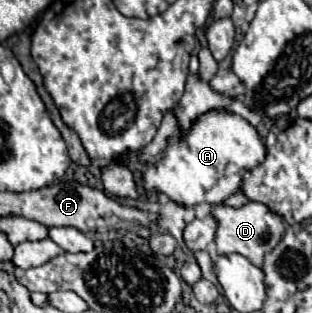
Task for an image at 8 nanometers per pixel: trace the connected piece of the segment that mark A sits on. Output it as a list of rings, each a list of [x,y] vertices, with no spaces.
[[[211,109],[193,121],[189,133],[169,137],[167,151],[155,165],[141,169],[141,183],[145,191],[165,193],[179,205],[223,203],[229,195],[241,189],[241,177],[265,159],[265,147],[255,127],[241,115],[227,109]]]

